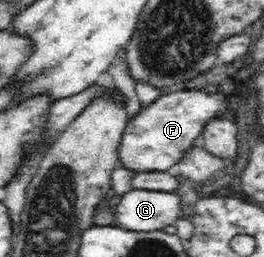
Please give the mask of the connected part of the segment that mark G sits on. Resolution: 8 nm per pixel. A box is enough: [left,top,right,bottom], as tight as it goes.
[115,188,184,232]

